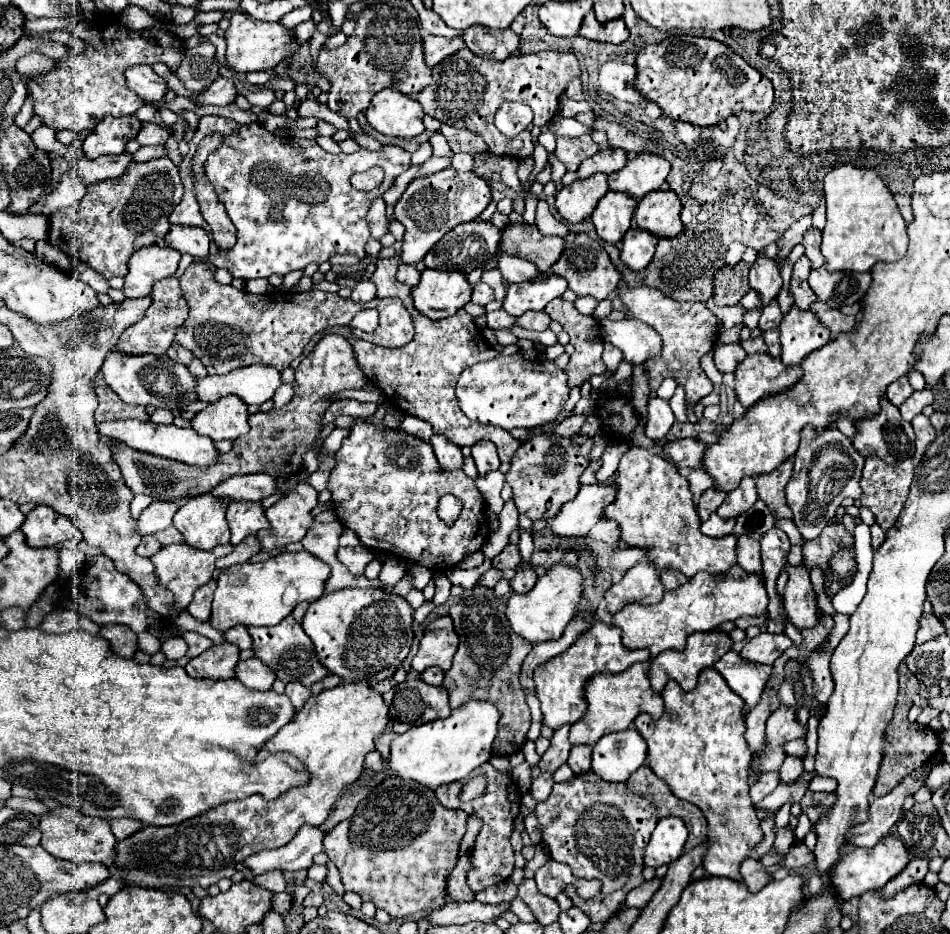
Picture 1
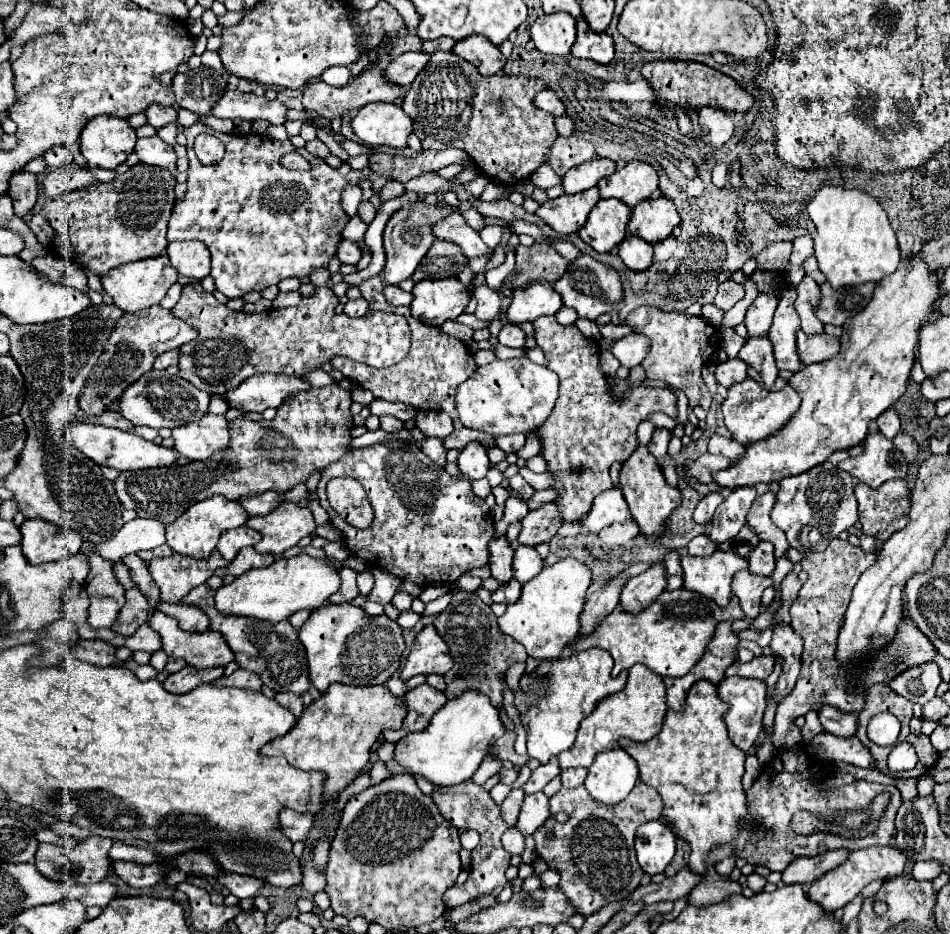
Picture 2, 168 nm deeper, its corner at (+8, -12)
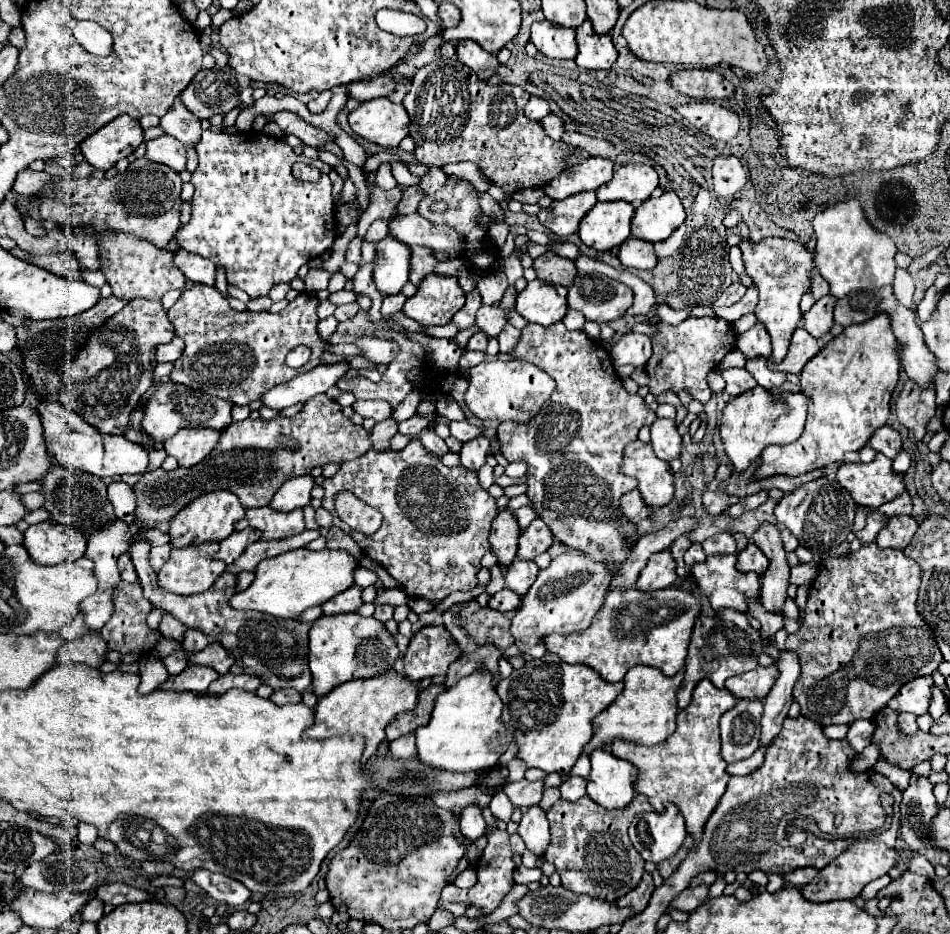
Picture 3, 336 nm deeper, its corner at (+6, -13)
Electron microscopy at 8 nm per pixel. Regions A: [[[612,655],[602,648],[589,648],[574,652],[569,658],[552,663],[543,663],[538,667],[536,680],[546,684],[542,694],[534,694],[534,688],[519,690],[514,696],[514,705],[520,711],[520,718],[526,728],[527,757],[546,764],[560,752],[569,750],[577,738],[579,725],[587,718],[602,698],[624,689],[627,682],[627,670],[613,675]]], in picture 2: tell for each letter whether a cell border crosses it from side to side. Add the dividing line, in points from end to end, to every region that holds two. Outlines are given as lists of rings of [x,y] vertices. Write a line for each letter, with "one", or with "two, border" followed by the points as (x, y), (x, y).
A: one

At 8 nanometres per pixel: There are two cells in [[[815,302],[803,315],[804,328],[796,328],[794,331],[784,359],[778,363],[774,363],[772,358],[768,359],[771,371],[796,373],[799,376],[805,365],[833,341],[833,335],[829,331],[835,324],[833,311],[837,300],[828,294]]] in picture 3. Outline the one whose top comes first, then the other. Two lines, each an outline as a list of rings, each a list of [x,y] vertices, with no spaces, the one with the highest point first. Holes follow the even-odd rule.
[[[828,294],[815,302],[811,309],[803,315],[804,328],[811,337],[820,339],[828,334],[830,328],[835,324],[833,311],[836,308],[837,300]]]
[[[796,328],[791,337],[787,355],[778,363],[774,363],[772,358],[769,358],[769,368],[774,372],[796,373],[799,376],[805,365],[813,360],[813,357],[817,356],[830,341],[833,341],[833,335],[830,332],[816,339],[811,337],[805,328]]]

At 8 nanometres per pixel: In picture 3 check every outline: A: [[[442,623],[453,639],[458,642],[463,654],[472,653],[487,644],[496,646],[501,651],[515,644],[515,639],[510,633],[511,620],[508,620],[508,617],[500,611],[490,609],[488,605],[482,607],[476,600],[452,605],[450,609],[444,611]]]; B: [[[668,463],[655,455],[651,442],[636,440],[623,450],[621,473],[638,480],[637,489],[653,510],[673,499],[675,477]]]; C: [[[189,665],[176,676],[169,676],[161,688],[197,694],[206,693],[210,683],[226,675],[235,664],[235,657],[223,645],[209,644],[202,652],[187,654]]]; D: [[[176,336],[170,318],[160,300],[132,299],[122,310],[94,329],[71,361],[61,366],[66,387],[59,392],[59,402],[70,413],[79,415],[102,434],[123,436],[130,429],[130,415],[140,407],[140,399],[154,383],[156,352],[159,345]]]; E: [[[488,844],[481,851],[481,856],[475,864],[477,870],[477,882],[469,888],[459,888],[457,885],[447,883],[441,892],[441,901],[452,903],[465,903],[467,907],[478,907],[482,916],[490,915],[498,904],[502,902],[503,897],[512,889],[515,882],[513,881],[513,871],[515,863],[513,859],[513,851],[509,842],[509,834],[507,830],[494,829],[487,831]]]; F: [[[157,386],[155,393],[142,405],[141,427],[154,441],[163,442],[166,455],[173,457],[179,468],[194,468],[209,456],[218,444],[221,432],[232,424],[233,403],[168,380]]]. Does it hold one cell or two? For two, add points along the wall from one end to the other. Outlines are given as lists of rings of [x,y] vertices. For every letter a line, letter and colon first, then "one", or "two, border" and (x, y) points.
A: one
B: one
C: two, border (189, 664), (195, 663), (210, 666), (219, 675)
D: one
E: one
F: two, border (220, 432), (215, 428), (209, 427), (185, 427), (180, 428), (163, 442)

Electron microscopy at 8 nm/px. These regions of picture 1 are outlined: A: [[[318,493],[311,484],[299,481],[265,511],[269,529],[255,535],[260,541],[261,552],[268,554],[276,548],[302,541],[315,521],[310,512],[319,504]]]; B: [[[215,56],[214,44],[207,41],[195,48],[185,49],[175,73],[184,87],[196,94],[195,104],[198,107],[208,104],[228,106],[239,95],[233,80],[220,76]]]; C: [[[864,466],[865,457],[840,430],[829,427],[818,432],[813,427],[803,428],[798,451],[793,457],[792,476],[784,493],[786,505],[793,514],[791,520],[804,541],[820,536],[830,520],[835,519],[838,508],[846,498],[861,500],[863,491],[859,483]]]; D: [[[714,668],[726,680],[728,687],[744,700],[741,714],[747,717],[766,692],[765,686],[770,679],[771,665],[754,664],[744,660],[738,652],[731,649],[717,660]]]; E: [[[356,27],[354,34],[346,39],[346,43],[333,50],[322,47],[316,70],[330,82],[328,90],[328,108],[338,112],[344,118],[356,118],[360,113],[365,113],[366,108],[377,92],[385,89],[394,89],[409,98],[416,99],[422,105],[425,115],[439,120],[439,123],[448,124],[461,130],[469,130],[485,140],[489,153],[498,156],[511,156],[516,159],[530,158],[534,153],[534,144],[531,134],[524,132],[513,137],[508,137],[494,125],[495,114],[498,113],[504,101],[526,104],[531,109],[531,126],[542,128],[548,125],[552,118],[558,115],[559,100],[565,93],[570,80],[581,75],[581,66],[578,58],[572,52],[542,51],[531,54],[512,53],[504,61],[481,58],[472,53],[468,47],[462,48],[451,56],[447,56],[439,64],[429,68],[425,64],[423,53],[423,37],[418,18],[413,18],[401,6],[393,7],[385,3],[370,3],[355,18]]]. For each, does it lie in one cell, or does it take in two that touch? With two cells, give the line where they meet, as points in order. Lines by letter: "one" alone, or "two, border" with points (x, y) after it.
A: one
B: two, border (220, 77), (208, 86), (196, 94)
C: one
D: one
E: two, border (431, 68), (431, 81), (416, 95), (416, 98)

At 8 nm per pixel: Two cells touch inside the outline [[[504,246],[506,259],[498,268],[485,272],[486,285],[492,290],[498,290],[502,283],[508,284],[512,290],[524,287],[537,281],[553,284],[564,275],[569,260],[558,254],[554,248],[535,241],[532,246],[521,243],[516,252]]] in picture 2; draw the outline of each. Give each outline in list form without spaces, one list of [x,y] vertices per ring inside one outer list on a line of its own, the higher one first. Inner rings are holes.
[[[535,241],[532,246],[523,246],[520,243],[515,251],[515,267],[504,279],[512,290],[537,281],[553,284],[564,275],[568,267],[569,260],[539,241]]]
[[[506,244],[506,246],[504,246],[504,252],[506,252],[504,262],[502,262],[498,268],[485,272],[486,285],[494,291],[502,286],[504,279],[512,273],[513,267],[515,267],[515,252],[510,249],[510,246]]]

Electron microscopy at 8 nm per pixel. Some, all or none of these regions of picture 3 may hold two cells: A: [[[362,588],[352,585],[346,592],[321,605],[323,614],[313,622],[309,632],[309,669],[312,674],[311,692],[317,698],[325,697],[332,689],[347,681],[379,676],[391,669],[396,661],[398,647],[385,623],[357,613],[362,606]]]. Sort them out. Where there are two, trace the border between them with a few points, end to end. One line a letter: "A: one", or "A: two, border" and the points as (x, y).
A: two, border (356, 612), (339, 612), (323, 614)

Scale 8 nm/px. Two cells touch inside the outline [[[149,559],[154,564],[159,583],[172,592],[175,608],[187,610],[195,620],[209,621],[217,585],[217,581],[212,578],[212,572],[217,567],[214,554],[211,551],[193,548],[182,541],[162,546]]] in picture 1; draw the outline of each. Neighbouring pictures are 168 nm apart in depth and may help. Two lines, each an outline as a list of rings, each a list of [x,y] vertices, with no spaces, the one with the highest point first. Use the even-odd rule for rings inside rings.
[[[184,541],[162,546],[149,559],[154,564],[154,572],[159,583],[172,592],[177,610],[187,609],[197,588],[213,580],[212,572],[217,567],[215,566],[217,558],[211,551],[193,548]]]
[[[213,579],[204,586],[197,588],[196,592],[194,592],[193,600],[186,610],[195,620],[209,621],[216,585],[217,581]]]

